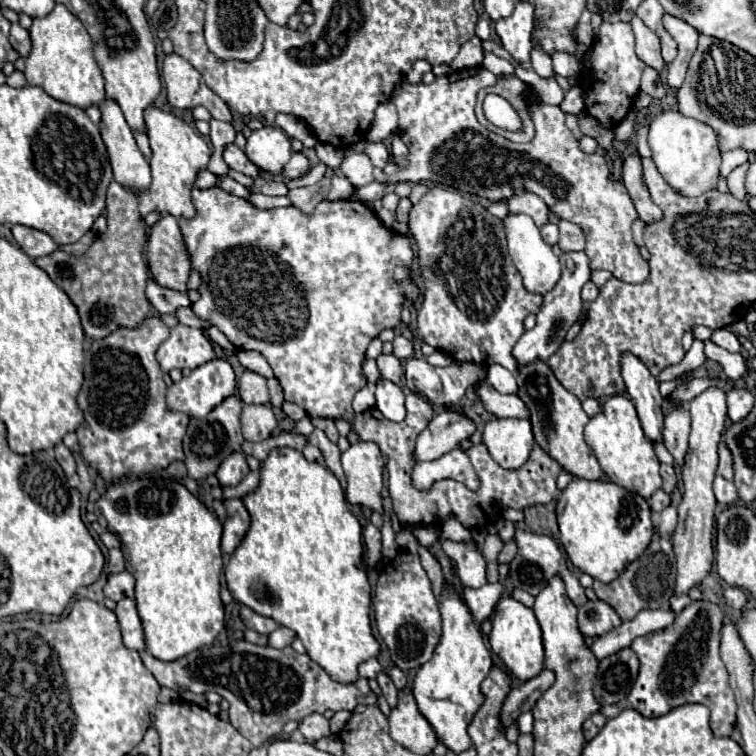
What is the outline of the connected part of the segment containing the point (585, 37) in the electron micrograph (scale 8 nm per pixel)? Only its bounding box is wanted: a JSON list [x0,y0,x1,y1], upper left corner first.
[577,8,593,44]

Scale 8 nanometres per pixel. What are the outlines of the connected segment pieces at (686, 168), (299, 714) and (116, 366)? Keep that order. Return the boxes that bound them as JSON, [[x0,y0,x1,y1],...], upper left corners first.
[[649,109,721,197],[141,639,369,747],[77,317,189,483]]

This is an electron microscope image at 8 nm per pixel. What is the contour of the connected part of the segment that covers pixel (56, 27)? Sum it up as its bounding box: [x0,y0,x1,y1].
[25,5,105,109]

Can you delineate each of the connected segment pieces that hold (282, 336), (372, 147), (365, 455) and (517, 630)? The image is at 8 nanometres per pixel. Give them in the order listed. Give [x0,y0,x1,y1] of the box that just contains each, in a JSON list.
[[179,187,419,421],[365,143,391,167],[341,441,385,513],[487,597,543,681]]

